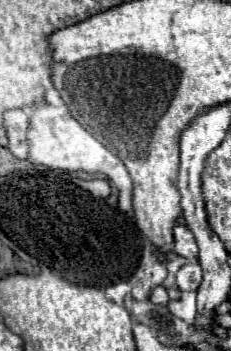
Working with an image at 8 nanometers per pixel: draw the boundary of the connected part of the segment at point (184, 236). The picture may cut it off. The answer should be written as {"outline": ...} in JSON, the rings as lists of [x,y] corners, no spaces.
{"outline":[[[176,226],[174,228],[174,246],[172,246],[172,252],[178,254],[178,256],[184,256],[188,260],[198,256],[196,240],[194,240],[192,232],[186,226]]]}

